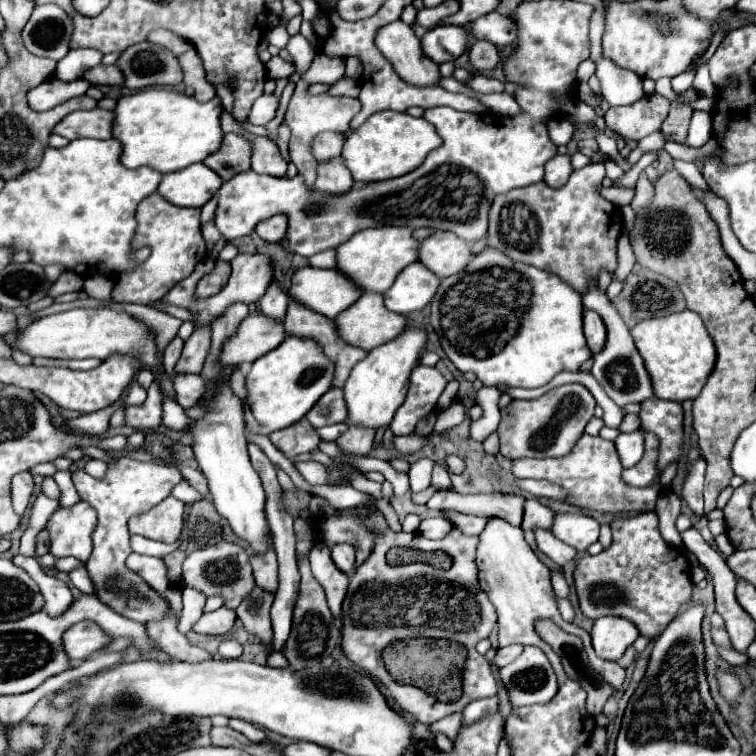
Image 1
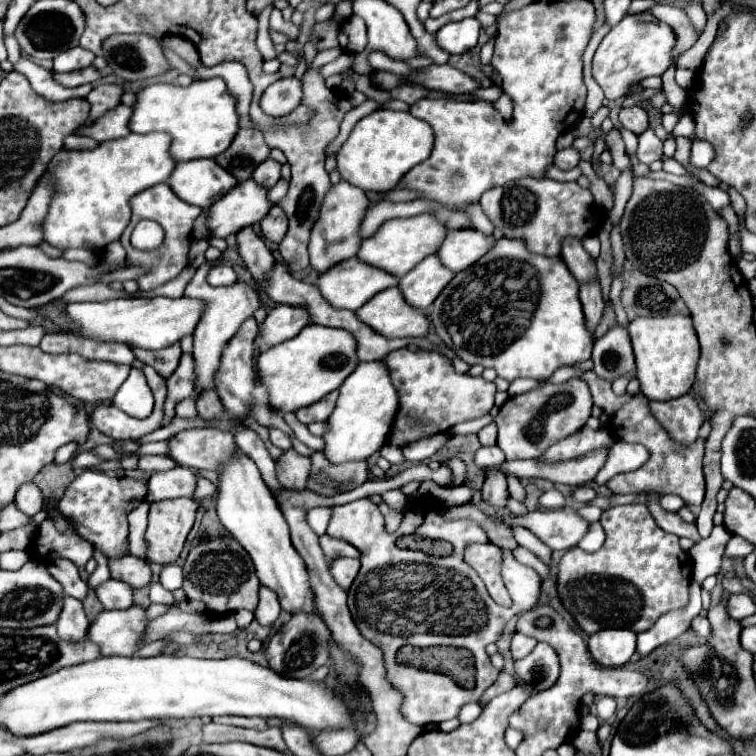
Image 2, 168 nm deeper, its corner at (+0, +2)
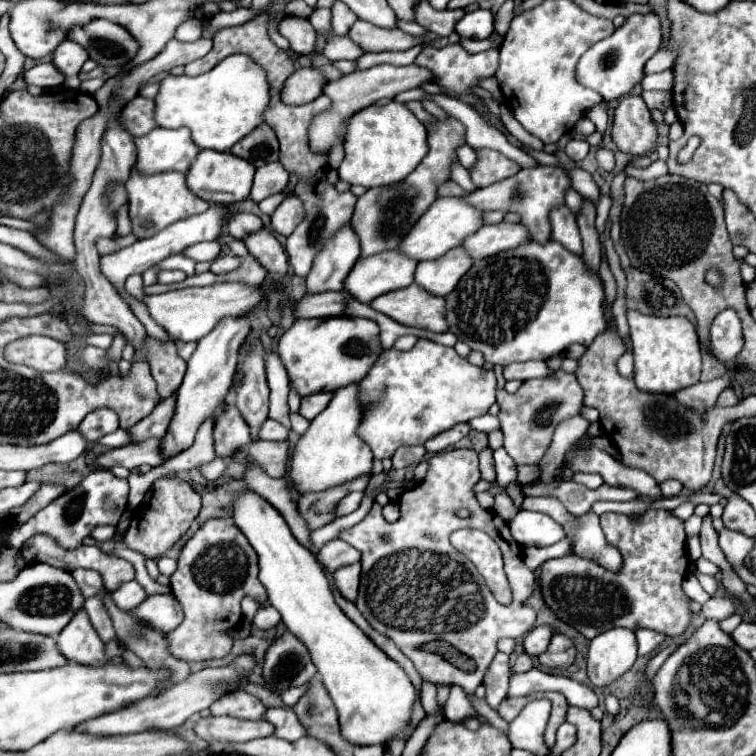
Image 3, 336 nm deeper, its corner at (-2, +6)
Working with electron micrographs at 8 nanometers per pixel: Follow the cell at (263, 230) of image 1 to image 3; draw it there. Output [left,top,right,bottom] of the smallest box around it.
[272,197,306,235]

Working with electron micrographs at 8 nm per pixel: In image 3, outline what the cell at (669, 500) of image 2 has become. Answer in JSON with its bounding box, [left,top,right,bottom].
[660,479,682,497]

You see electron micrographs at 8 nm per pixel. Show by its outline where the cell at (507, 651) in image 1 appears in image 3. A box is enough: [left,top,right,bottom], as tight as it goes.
[524,627,554,657]

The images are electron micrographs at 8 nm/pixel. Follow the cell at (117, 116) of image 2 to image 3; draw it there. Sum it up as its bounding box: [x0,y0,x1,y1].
[122,97,158,137]

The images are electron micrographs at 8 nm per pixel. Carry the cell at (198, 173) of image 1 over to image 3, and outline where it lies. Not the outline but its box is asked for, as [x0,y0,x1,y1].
[186,151,256,203]

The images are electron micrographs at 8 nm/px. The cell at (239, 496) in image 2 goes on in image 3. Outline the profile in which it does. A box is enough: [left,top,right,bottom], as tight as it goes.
[234,491,420,745]

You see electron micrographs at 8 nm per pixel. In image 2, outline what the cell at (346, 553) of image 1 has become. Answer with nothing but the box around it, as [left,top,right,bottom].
[330,557,360,589]

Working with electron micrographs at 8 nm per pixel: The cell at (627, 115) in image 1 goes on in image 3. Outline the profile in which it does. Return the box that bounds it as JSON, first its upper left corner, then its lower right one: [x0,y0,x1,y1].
[610,95,658,155]

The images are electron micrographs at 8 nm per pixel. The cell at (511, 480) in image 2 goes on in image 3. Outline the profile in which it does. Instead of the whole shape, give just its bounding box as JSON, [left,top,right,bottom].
[496,369,582,465]

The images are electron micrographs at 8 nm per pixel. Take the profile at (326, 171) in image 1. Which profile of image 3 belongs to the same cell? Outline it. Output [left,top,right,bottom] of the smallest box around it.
[306,225,360,293]

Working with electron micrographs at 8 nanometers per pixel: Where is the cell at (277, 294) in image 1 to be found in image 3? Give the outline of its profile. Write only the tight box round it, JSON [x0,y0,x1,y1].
[226,211,262,239]

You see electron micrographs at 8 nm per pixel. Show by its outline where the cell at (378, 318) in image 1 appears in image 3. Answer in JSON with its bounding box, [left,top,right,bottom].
[370,283,446,333]

